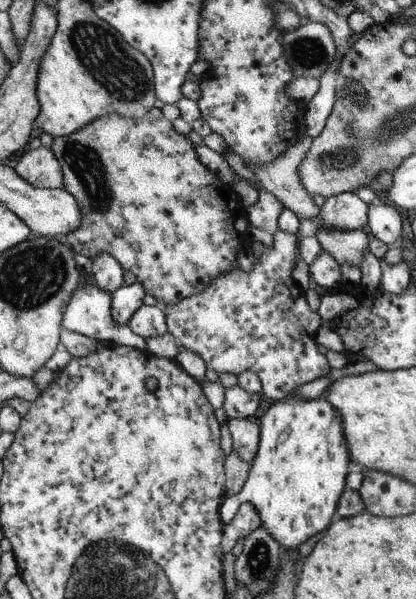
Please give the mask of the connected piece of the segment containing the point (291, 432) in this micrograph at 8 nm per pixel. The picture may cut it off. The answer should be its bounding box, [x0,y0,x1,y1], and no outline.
[220,393,348,551]

